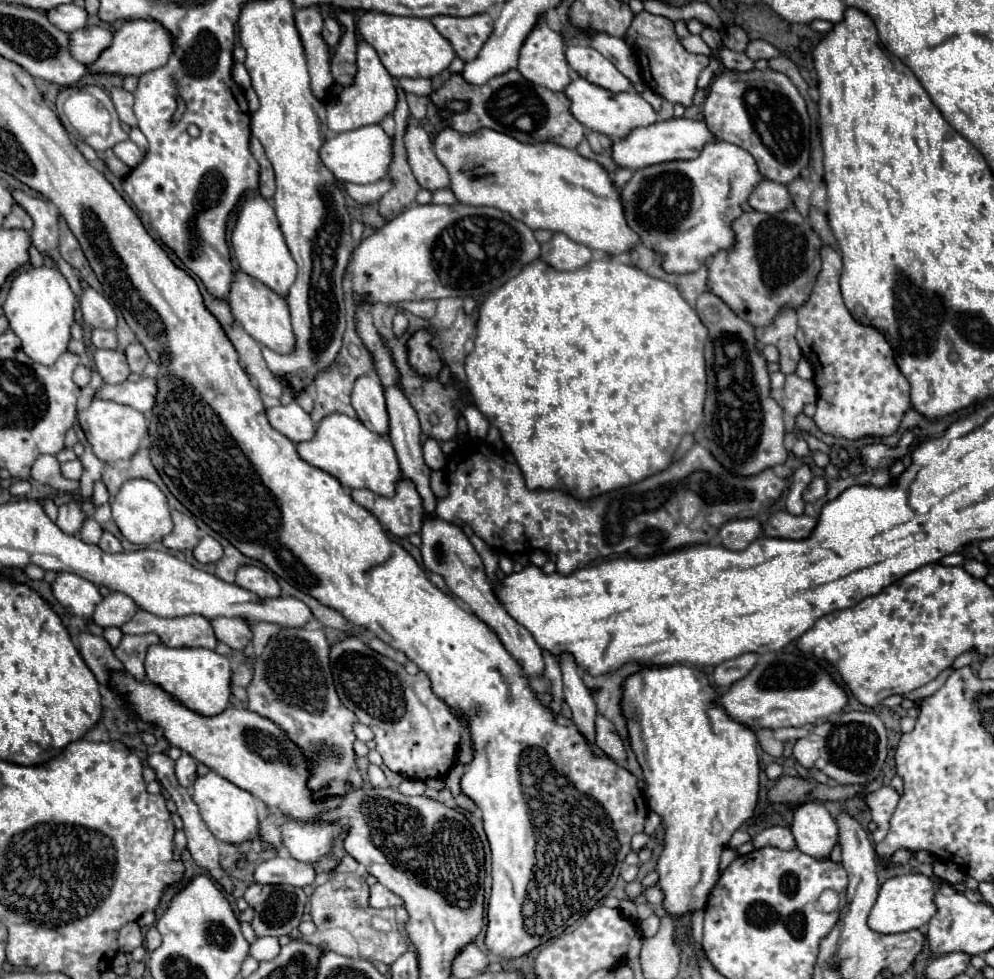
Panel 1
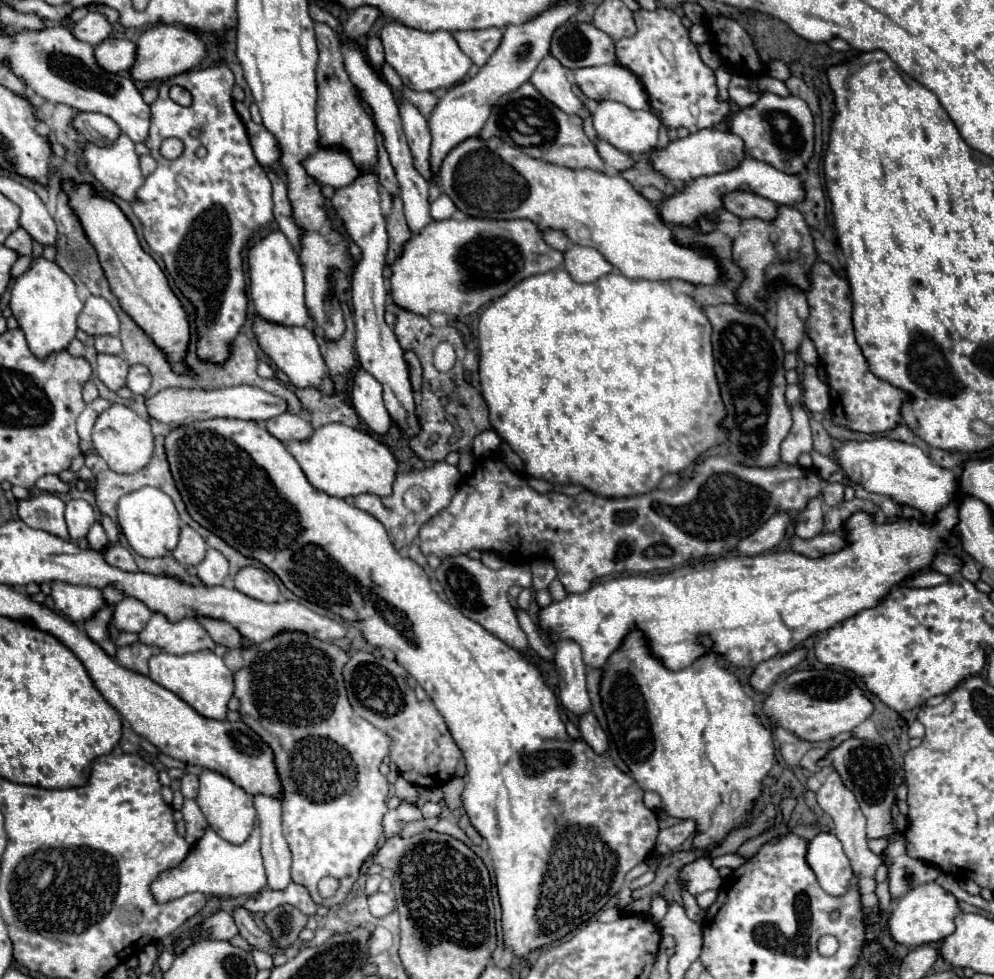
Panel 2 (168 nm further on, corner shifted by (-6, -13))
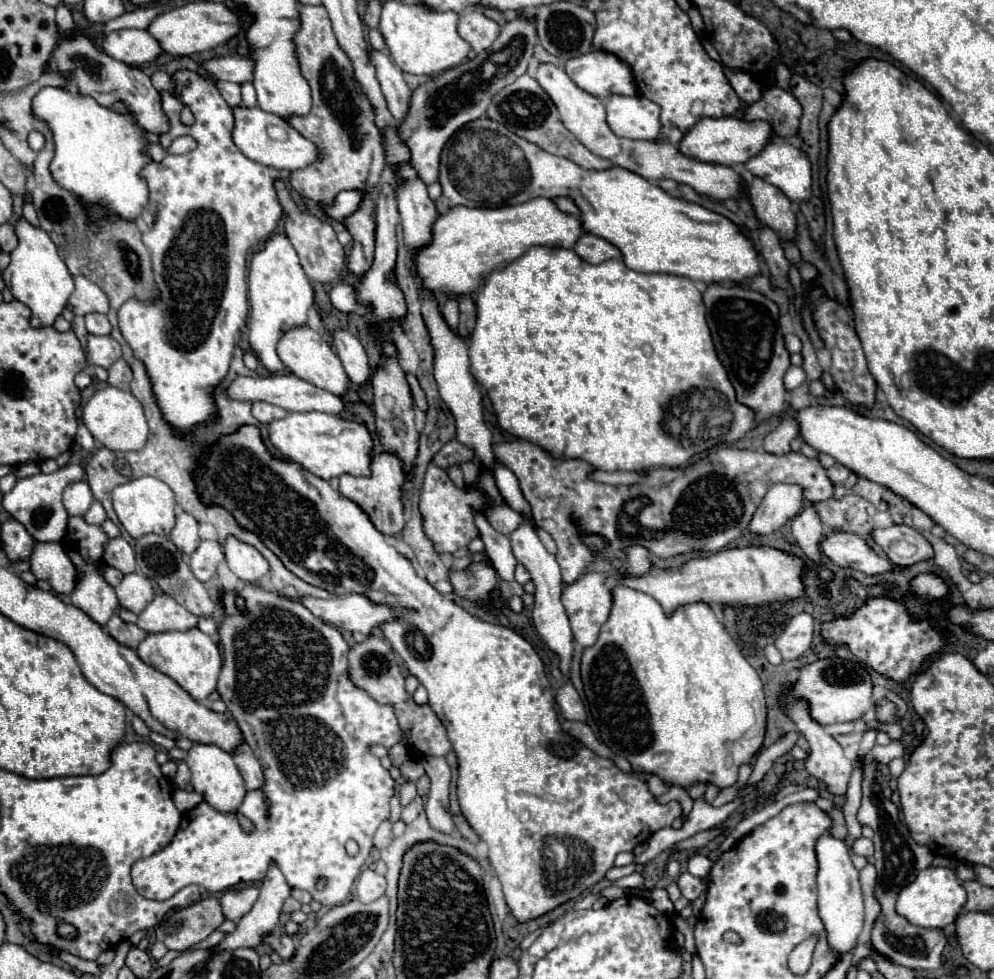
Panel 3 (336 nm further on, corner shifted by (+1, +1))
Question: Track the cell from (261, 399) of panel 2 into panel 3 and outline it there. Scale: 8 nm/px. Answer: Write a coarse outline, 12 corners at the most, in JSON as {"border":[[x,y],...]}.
{"border":[[293,374],[237,376],[239,402],[269,402],[287,412],[343,410],[343,400]]}

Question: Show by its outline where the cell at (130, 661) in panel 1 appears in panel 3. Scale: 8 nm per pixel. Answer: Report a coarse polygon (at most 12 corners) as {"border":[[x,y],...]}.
{"border":[[117,614],[107,622],[119,644],[135,648],[147,636],[139,626],[123,622]]}

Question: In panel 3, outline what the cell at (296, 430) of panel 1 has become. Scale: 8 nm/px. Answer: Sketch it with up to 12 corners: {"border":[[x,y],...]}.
{"border":[[253,404],[253,416],[269,424],[285,418],[287,410],[267,404]]}

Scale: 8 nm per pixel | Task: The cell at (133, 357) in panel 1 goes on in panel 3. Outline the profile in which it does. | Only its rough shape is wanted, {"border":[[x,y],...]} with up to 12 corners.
{"border":[[119,358],[107,372],[109,384],[127,386],[133,378],[131,366]]}

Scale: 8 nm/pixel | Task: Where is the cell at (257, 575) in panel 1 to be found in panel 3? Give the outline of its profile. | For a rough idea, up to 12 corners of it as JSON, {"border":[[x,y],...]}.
{"border":[[227,538],[229,570],[245,580],[259,582],[267,560],[249,544]]}

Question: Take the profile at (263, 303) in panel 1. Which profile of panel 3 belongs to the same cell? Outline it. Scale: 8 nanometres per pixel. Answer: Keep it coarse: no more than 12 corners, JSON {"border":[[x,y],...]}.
{"border":[[309,326],[287,330],[277,354],[297,378],[343,396],[339,356]]}

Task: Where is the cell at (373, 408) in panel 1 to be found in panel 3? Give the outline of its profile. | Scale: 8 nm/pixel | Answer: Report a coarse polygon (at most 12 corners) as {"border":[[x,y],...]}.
{"border":[[335,330],[337,356],[355,386],[371,376],[367,352],[347,330]]}

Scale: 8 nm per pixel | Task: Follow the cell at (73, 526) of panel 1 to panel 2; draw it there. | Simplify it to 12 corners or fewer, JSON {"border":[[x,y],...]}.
{"border":[[86,500],[66,504],[70,540],[84,538],[94,522],[94,508]]}

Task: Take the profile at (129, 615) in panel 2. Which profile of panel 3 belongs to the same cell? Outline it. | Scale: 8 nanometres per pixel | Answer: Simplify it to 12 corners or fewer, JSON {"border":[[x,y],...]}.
{"border":[[127,574],[115,588],[121,608],[139,614],[155,596],[149,580]]}

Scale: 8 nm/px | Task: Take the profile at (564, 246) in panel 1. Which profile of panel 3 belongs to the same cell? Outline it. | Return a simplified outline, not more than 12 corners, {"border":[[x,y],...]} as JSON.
{"border":[[583,234],[573,250],[589,264],[621,258],[607,240]]}

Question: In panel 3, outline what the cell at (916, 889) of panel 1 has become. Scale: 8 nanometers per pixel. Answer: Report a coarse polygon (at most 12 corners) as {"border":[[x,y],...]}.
{"border":[[929,866],[899,892],[897,914],[943,928],[965,890],[953,870]]}

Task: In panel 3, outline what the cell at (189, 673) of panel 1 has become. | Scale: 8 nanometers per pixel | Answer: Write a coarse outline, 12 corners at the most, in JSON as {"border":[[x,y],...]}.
{"border":[[199,628],[149,634],[137,654],[205,702],[221,652]]}

